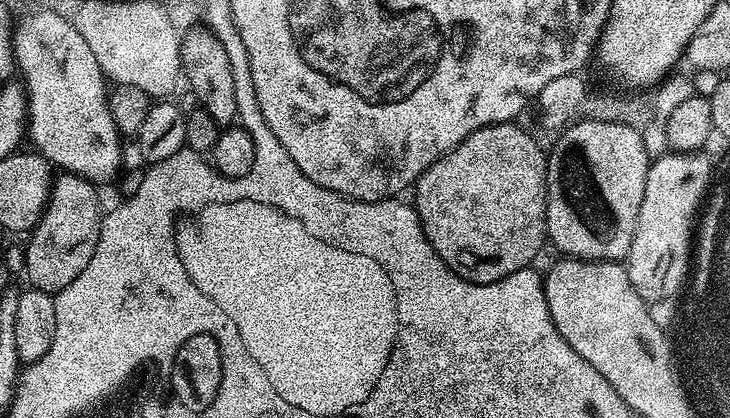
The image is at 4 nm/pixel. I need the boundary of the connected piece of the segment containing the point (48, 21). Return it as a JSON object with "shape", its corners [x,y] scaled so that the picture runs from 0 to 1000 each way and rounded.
{"shape":[[[77,29],[36,31],[19,57],[16,139],[38,234],[36,325],[40,337],[44,333],[42,352],[78,404],[92,407],[101,421],[115,421],[133,445],[156,428],[164,411],[167,328],[156,301],[156,282],[151,282],[151,211],[141,167],[134,158],[134,139],[129,139],[112,81],[107,81],[103,55]]]}

